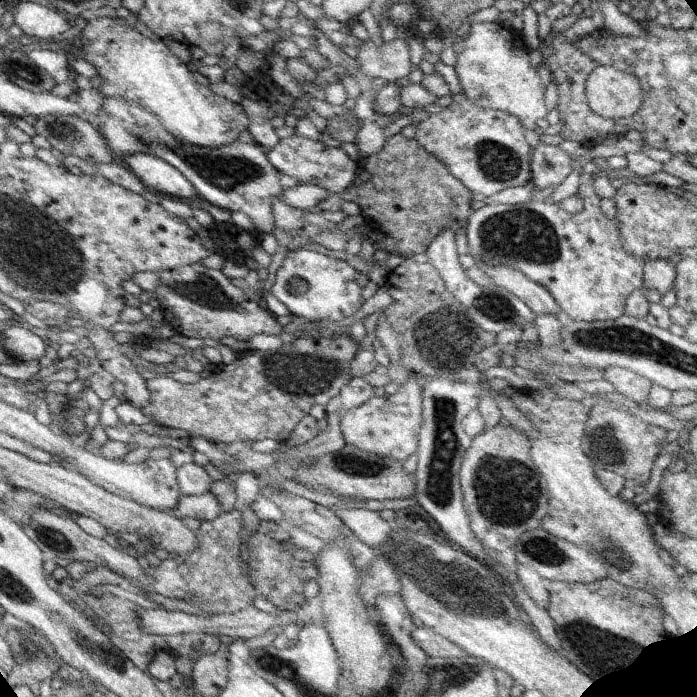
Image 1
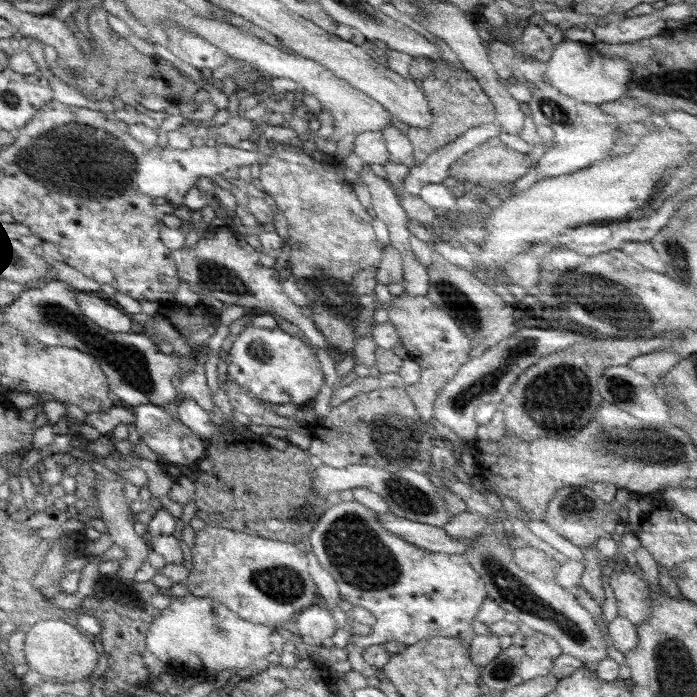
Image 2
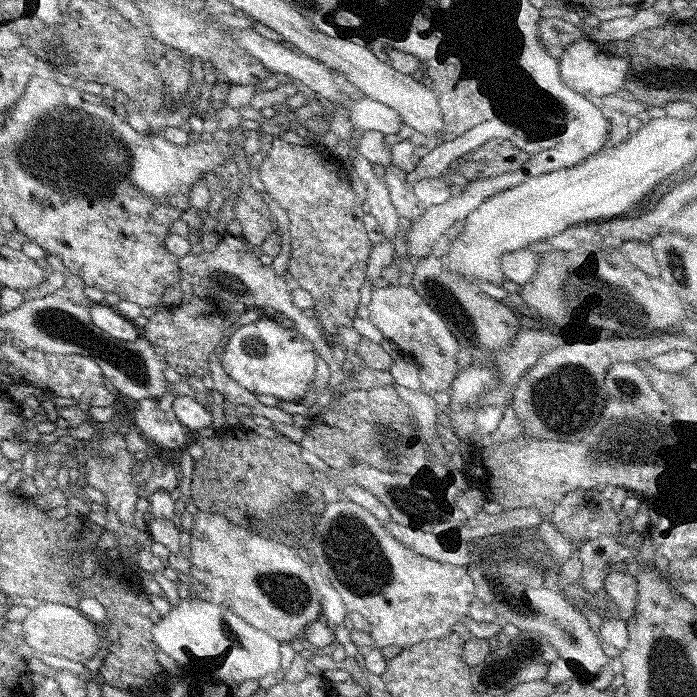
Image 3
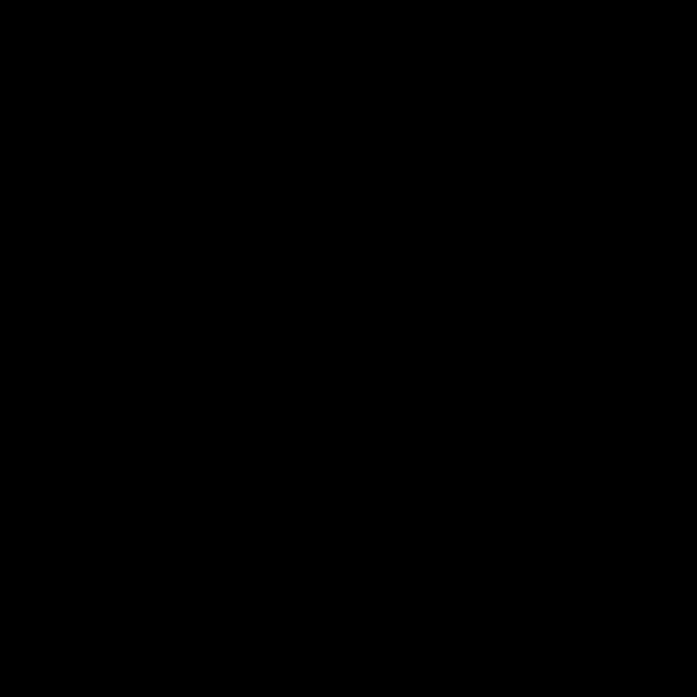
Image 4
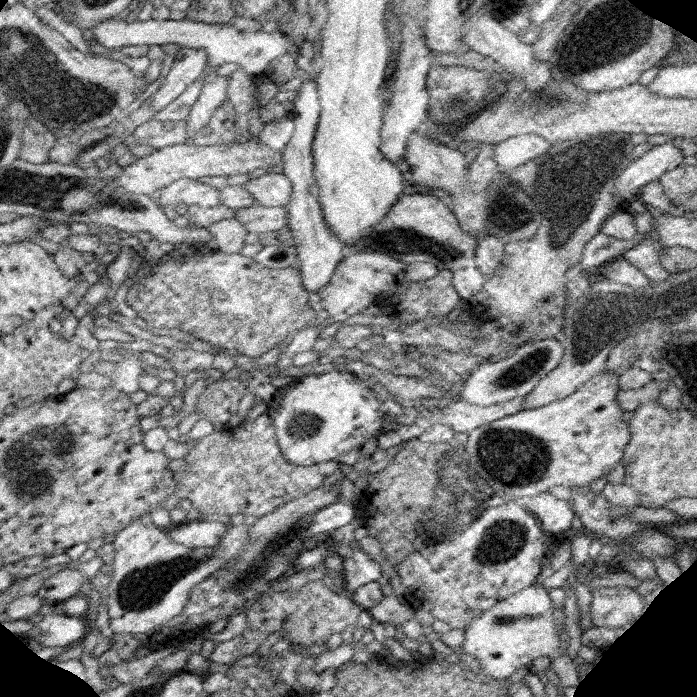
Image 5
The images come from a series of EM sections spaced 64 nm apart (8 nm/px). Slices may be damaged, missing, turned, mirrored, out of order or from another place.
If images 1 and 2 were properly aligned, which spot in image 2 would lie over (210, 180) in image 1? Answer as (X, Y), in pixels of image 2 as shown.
(130, 347)

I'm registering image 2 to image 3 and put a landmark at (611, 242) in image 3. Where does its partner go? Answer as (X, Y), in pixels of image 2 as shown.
(613, 243)

